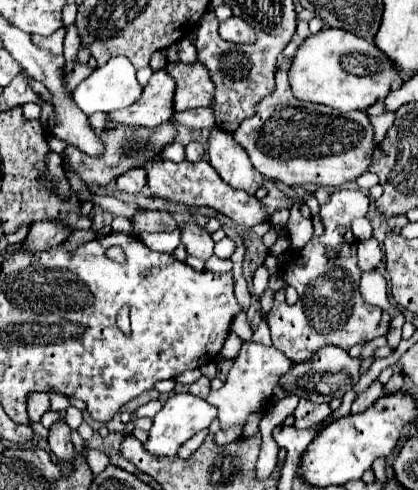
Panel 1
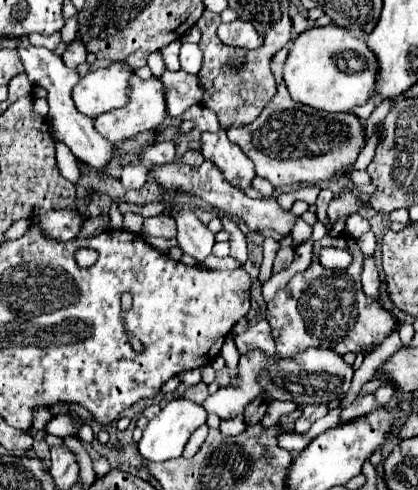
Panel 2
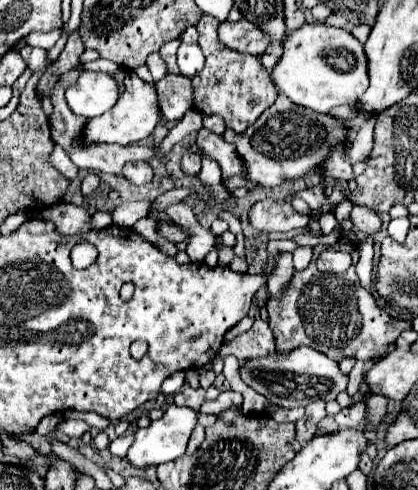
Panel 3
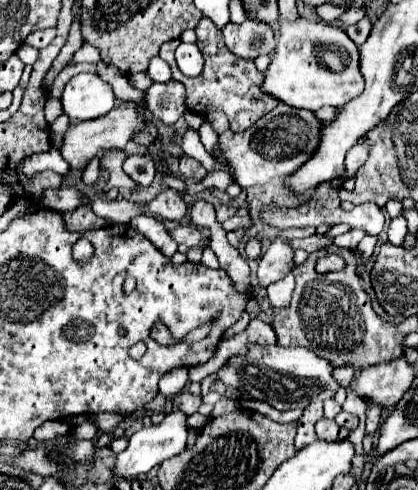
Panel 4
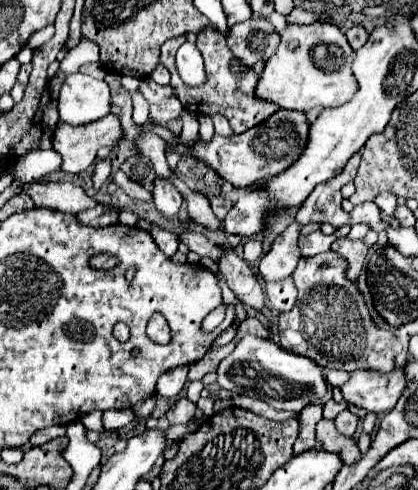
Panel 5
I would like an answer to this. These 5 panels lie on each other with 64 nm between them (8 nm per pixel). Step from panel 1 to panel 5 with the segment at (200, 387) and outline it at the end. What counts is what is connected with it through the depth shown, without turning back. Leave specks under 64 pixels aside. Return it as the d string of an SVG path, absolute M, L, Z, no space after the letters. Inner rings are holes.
M182 398L182 400L178 400L172 406L172 416L168 416L168 412L166 412L166 420L170 422L170 426L174 426L174 424L186 424L188 420L192 420L194 412L196 412L196 404L192 404L190 400Z

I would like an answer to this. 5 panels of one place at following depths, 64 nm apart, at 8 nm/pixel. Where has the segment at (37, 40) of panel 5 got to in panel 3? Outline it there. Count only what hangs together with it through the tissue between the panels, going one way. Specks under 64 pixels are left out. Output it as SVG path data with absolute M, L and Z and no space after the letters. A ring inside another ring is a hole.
M56 30L56 32L32 32L32 34L26 36L26 44L40 46L40 48L48 50L56 44L58 38L60 38L60 30Z

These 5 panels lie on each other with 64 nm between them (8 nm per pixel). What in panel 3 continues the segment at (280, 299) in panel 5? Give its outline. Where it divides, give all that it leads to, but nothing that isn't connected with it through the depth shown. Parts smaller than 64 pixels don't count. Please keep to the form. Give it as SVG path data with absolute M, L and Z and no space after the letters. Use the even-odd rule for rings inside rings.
M284 252L278 258L278 266L274 268L274 274L268 280L268 292L272 298L280 298L284 296L284 292L288 290L288 284L294 276L294 266L292 266L292 254Z

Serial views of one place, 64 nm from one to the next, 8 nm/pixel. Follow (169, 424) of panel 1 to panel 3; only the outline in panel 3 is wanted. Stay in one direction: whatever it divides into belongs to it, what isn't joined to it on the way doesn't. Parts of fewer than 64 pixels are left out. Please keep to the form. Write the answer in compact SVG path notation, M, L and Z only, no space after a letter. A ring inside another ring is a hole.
M168 406L164 416L160 420L154 420L148 428L140 428L134 434L134 444L126 452L126 460L130 462L132 468L148 468L148 466L158 466L164 462L170 462L186 452L188 438L192 434L192 428L196 426L196 416L198 412L190 408L180 408L180 406Z

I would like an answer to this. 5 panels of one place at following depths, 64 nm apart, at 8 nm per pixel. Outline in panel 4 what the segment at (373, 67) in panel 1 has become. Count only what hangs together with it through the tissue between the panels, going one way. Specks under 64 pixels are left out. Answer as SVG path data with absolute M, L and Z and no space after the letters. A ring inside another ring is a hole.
M278 17L280 34L268 70L264 72L262 90L276 100L304 110L318 110L322 106L340 108L364 90L364 80L358 70L358 46L344 30L328 22L314 22L298 18L289 22Z

